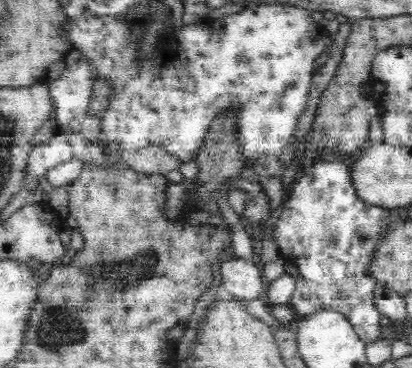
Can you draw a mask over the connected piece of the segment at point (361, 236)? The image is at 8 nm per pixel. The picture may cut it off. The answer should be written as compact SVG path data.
M327 150L322 153L320 158L317 158L311 165L303 169L303 173L296 178L295 185L293 185L293 191L291 191L291 195L289 195L289 201L283 203L283 213L280 213L281 217L279 217L279 221L276 221L277 225L275 225L275 239L277 239L276 245L279 245L279 249L281 249L280 253L283 253L281 259L285 262L293 263L293 265L299 267L299 271L301 271L301 285L295 287L295 293L293 293L293 297L291 297L291 303L293 303L293 307L297 309L297 313L299 313L299 315L311 315L311 313L315 314L318 311L326 309L338 311L345 315L345 317L353 324L357 335L361 338L363 343L366 343L366 345L369 345L369 343L375 343L375 341L380 343L384 332L384 328L381 326L381 319L379 318L380 313L377 311L374 299L374 291L377 287L378 281L375 277L369 274L371 261L373 261L373 257L375 257L375 254L373 253L377 251L378 244L382 239L381 235L383 235L385 231L389 231L389 223L393 221L395 215L395 211L383 213L383 210L384 208L367 204L358 197L357 192L355 191L355 186L353 185L351 174L349 174L348 157L343 158L343 156L337 156L337 152Z

